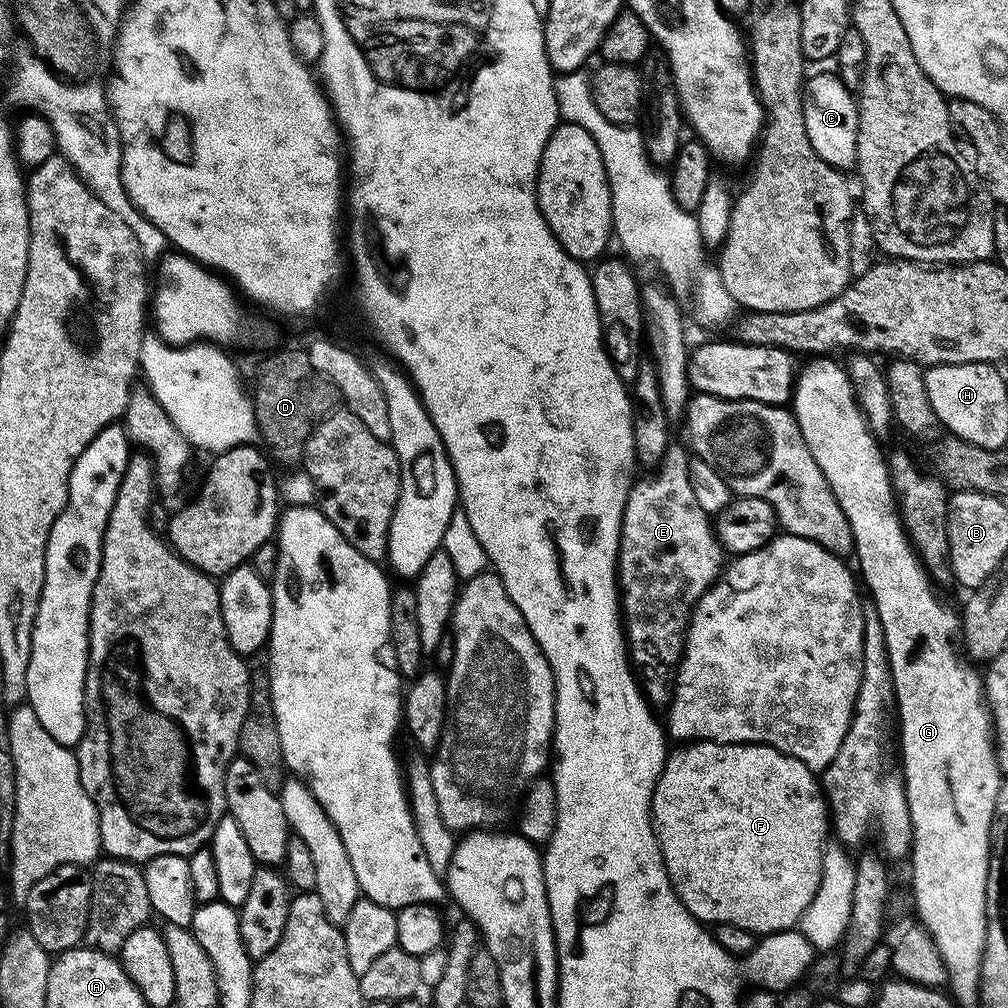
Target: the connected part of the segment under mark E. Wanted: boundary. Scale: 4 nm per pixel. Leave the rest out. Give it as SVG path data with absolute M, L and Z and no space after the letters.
M668 451L655 469L656 480L637 479L633 483L620 523L616 579L624 639L630 663L652 706L667 705L672 671L684 653L688 617L726 564L713 521L694 498L688 477L690 456L684 452Z

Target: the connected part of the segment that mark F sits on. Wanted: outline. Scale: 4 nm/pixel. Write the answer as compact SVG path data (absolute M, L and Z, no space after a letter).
M701 740L673 747L669 751L662 774L656 779L656 789L652 791L652 833L660 847L666 874L693 918L708 926L733 924L757 934L787 932L799 925L806 906L810 906L810 902L814 902L814 894L818 894L818 882L822 878L822 854L830 836L830 813L817 773L798 762L798 758L782 754L765 744L715 744Z

